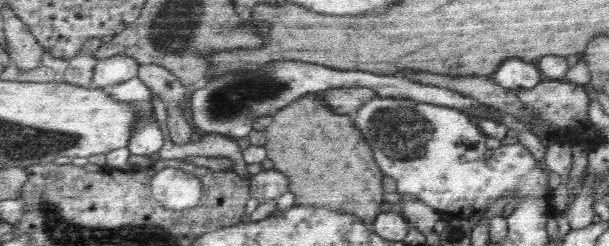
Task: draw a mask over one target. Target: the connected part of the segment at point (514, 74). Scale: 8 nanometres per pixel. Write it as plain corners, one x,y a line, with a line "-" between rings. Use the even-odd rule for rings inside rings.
509,59
505,61
505,65
501,65
493,79
505,89
511,91
525,91
535,87
544,79
540,69
535,63
521,61
521,59

